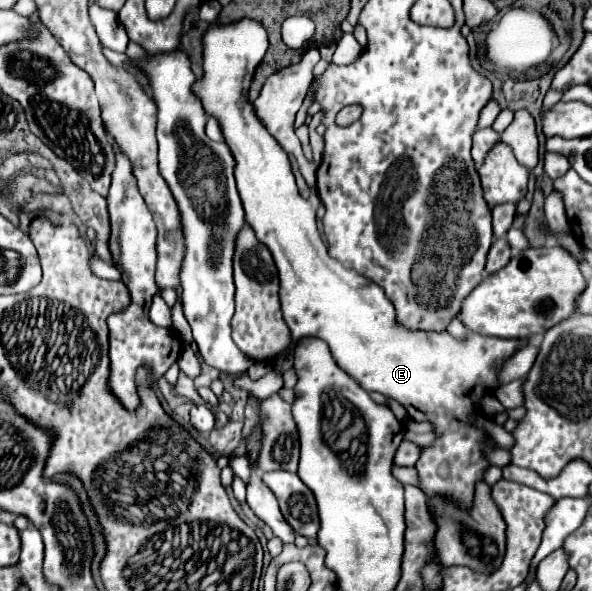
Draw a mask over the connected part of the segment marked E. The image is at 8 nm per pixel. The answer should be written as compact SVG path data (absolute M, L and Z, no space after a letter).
M244 19L238 25L218 27L212 25L204 35L204 79L194 83L196 95L202 99L202 105L210 117L216 117L222 125L224 139L236 159L236 183L238 193L246 211L246 221L256 231L256 237L270 249L278 273L280 273L280 287L282 287L282 313L284 321L292 331L294 341L302 337L318 337L328 343L334 361L352 375L364 389L378 391L386 397L394 397L400 401L408 415L414 421L430 421L440 435L434 445L424 447L420 461L416 463L420 475L420 489L426 495L440 493L456 499L462 507L472 503L474 483L482 479L488 461L480 453L480 441L486 437L484 431L476 429L476 425L468 419L470 413L480 413L480 399L484 393L496 387L496 367L504 357L510 357L520 343L524 341L500 341L500 337L484 337L470 333L468 339L458 341L450 333L434 333L434 331L406 331L396 325L394 319L394 305L384 295L382 287L374 285L372 281L352 273L350 269L342 267L328 255L328 249L320 237L317 228L316 214L322 204L317 189L311 190L308 199L302 199L290 169L288 155L276 143L276 139L260 125L258 117L254 115L254 107L250 105L244 94L248 93L254 67L262 61L268 49L268 35L266 29L252 21Z

